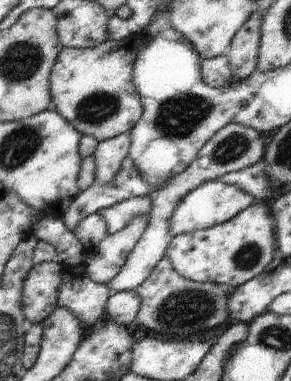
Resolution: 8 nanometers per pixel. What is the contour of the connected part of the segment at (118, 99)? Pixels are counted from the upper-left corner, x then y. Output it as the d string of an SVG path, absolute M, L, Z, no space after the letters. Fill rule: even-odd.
M133 37L106 41L94 48L61 50L50 75L50 92L56 112L67 120L82 136L88 135L98 142L131 131L143 115L142 101L133 85L132 71L137 59Z

